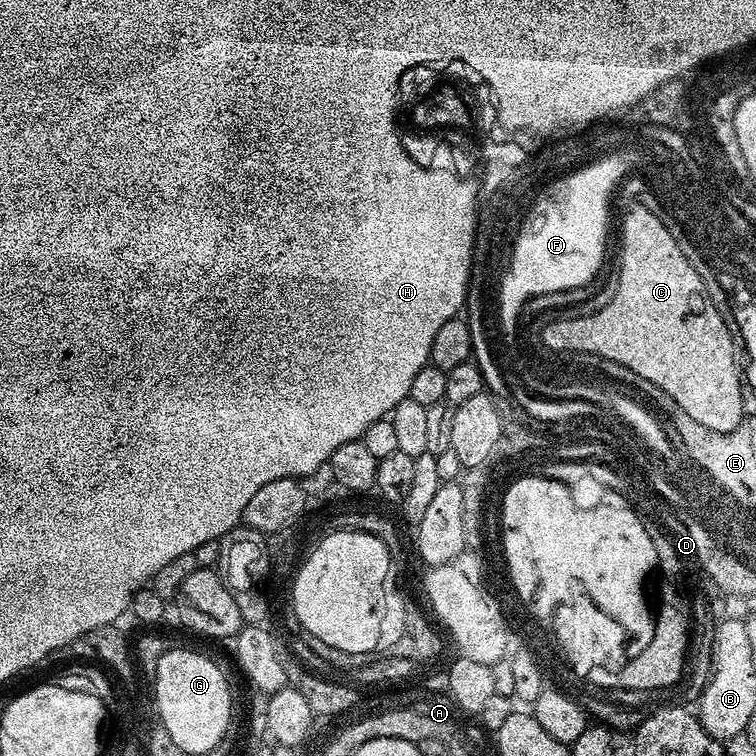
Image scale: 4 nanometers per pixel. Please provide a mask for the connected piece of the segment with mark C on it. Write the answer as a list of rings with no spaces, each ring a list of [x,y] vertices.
[[[640,203],[625,207],[623,212],[624,217],[620,220],[620,277],[612,297],[596,313],[588,312],[585,316],[564,314],[561,320],[549,319],[540,330],[545,349],[560,354],[564,348],[582,348],[584,354],[610,358],[610,362],[626,366],[633,377],[641,376],[646,383],[653,384],[654,389],[665,392],[677,409],[694,422],[719,432],[734,430],[746,415],[745,385],[742,383],[741,361],[736,361],[738,344],[728,328],[725,313],[716,309],[704,289],[705,277],[686,262],[686,255],[682,254],[673,235],[654,212]]]

